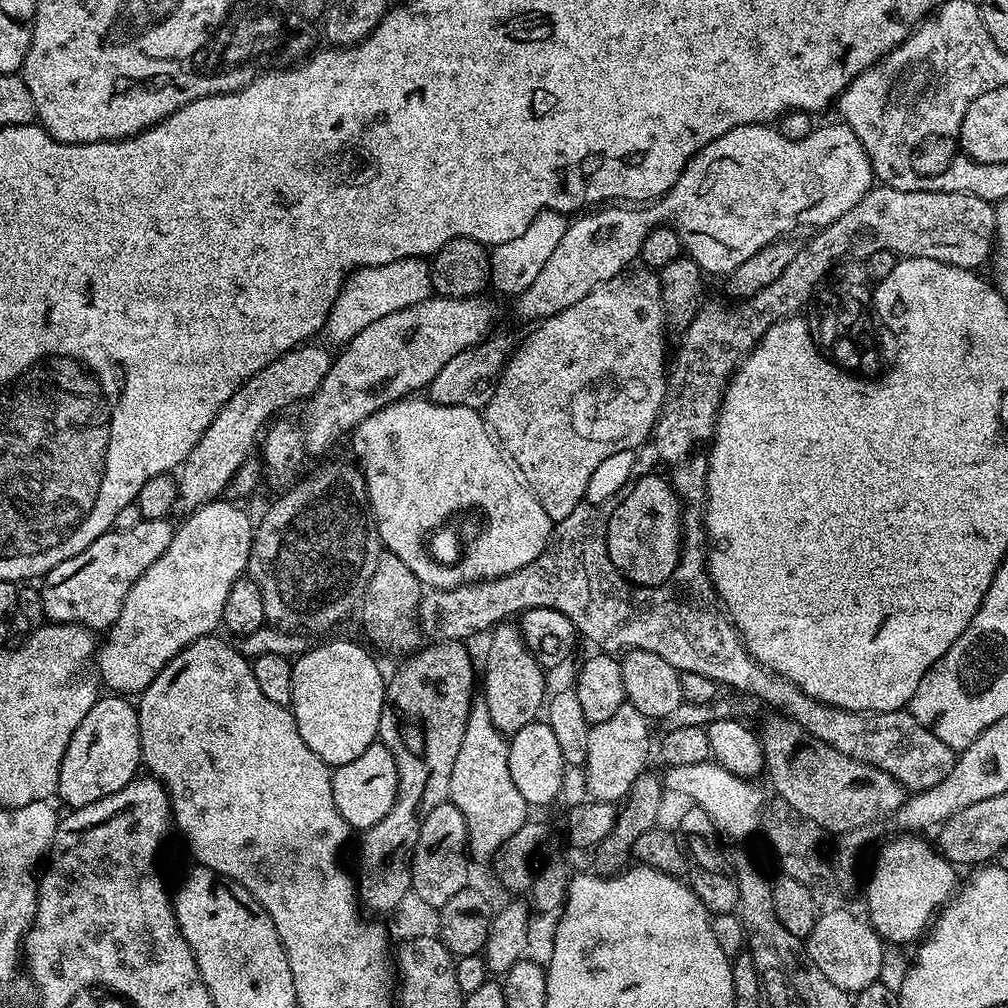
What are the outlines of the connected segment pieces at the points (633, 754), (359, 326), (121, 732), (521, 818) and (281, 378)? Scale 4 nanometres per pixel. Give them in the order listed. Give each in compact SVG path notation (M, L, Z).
M627 702L618 710L618 714L614 714L614 718L606 718L606 722L591 725L582 775L593 801L623 801L627 797L647 765L644 763L648 760L648 727L648 717Z
M419 259L395 260L373 268L357 268L343 281L336 294L336 300L328 311L326 331L332 340L347 342L354 339L370 322L378 322L378 318L386 318L386 314L394 314L394 310L402 310L406 306L414 306L418 302L429 299L433 295L432 278Z
M120 694L104 695L97 699L90 714L82 718L78 730L74 730L62 758L58 796L68 803L69 809L90 806L90 802L98 802L122 790L131 780L137 779L136 767L139 769L142 764L137 705Z
M482 702L473 703L468 715L466 734L462 734L462 750L454 758L454 774L450 774L450 803L464 815L468 831L467 855L473 861L491 861L509 836L529 823L530 805L522 798L514 778L510 778L508 740L490 720L490 710Z
M305 342L294 347L258 370L233 394L230 402L218 410L214 422L210 422L206 434L198 438L194 450L179 469L175 502L177 509L181 508L184 514L191 514L203 504L221 499L228 491L228 483L236 477L237 470L245 467L247 460L244 459L251 454L252 447L258 444L262 429L273 419L271 416L290 407L295 400L307 401L318 390L318 386L322 386L322 378L326 378L334 356L331 351L328 353L326 349L312 343Z

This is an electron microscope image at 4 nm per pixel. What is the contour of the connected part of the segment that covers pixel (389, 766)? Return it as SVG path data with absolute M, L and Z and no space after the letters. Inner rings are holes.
M383 742L370 745L354 762L339 765L332 774L332 793L334 806L338 806L338 814L348 824L349 829L363 830L373 828L390 810L396 801L400 775L396 765L393 749L388 749Z

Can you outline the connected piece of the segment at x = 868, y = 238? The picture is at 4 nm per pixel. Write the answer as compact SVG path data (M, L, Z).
M876 186L866 193L858 206L819 229L808 245L795 251L800 259L796 264L788 260L783 265L781 275L771 286L776 297L770 302L776 306L776 314L799 313L811 301L821 281L833 271L834 265L849 254L866 258L878 250L890 250L900 258L934 258L955 268L976 270L987 256L989 259L995 234L996 215L987 200L965 192L907 192Z

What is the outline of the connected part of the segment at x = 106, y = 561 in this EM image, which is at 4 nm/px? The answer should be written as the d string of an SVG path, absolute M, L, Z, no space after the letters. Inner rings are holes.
M171 519L143 520L134 530L122 530L121 532L109 530L98 537L93 544L86 546L74 558L66 558L58 566L54 566L49 572L45 572L42 577L44 588L39 589L40 601L44 607L45 621L53 624L83 624L85 628L93 630L107 630L116 623L120 617L120 611L124 605L126 594L150 570L150 566L170 546L174 524Z

